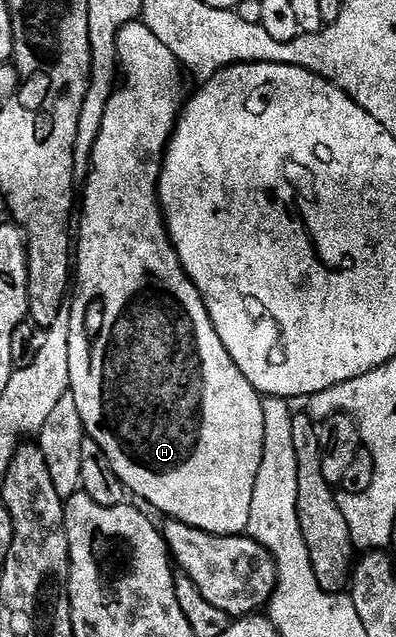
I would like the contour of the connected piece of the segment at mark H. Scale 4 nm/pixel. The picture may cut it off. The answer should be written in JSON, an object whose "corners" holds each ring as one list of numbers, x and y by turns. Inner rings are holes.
{"corners":[[136,20,125,24,125,28,121,28,117,36,117,56,119,57,117,63,118,73,121,75,121,81,118,83,117,89,111,95,109,104,105,108,105,120,101,120,101,132,95,141,95,147,91,153,91,171,87,173,85,185,81,190,81,210,83,206,83,219,78,219,77,222,77,281,73,286,73,297,69,302,69,317,66,319,67,323,67,359,69,360,69,380,71,395,73,400,77,400,77,412,81,412,81,420,83,421,83,428,86,437,92,438,95,443,101,448,101,452,109,460,109,464,113,468,113,472,117,472,117,476,121,480,121,484,128,491,131,490,139,498,144,498,149,505,155,510,160,510,161,513,167,514,168,519,176,522,184,522,198,530,204,530,210,534,243,534,249,524,249,508,253,508,253,488,257,484,257,472,261,468,261,456,263,455,263,445,265,444,265,412,263,411,263,398,259,391,253,388,253,384,249,384,247,377,241,373,237,368,237,364,233,360,233,356,229,356,229,352,225,348,225,344,221,340,221,336,215,327,215,320,209,316,207,311,207,303,204,302,199,288,193,284,190,273,183,268,183,259,175,250,173,240,167,235,167,223,165,221,164,207,159,205,159,195,157,193,159,188,159,171,161,169,161,159,167,153,167,144,172,141,175,133,175,123,181,117,181,111,185,105,185,94,183,98,183,78,185,79,184,71,181,69,179,61,173,56,173,52,169,52,169,48,165,48,165,44,161,44,161,40,157,40,157,36,153,36,153,32,149,32,149,28,142,20]]}

